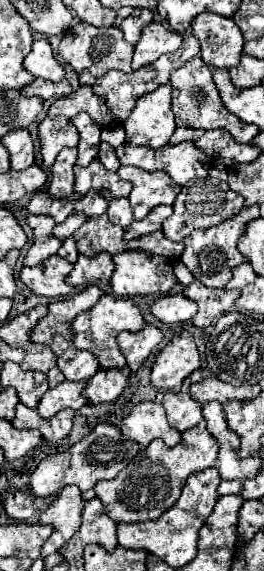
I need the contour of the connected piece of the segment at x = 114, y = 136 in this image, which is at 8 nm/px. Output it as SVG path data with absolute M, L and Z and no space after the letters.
M117 123L117 125L109 125L101 131L101 141L111 143L113 147L119 147L125 143L125 129Z

